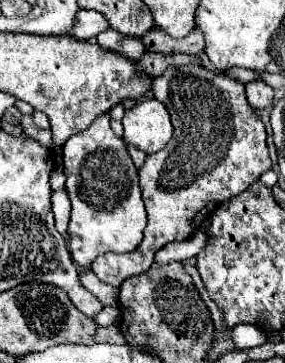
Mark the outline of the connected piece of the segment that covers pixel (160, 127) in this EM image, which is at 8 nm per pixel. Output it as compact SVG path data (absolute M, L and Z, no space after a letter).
M147 98L137 102L123 118L123 140L141 148L145 154L155 154L163 150L167 140L171 140L173 124L167 108L155 100Z

